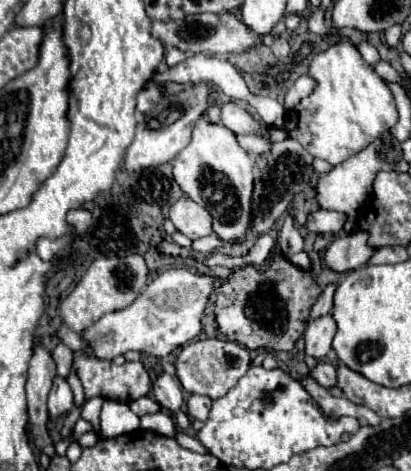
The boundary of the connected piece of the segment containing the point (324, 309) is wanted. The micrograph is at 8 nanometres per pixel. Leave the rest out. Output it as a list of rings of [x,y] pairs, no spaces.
[[[329,284],[323,290],[323,294],[319,296],[319,300],[313,304],[313,308],[309,312],[309,320],[315,320],[315,318],[321,318],[321,316],[331,314],[331,310],[333,310],[333,294],[335,294],[335,286]]]

